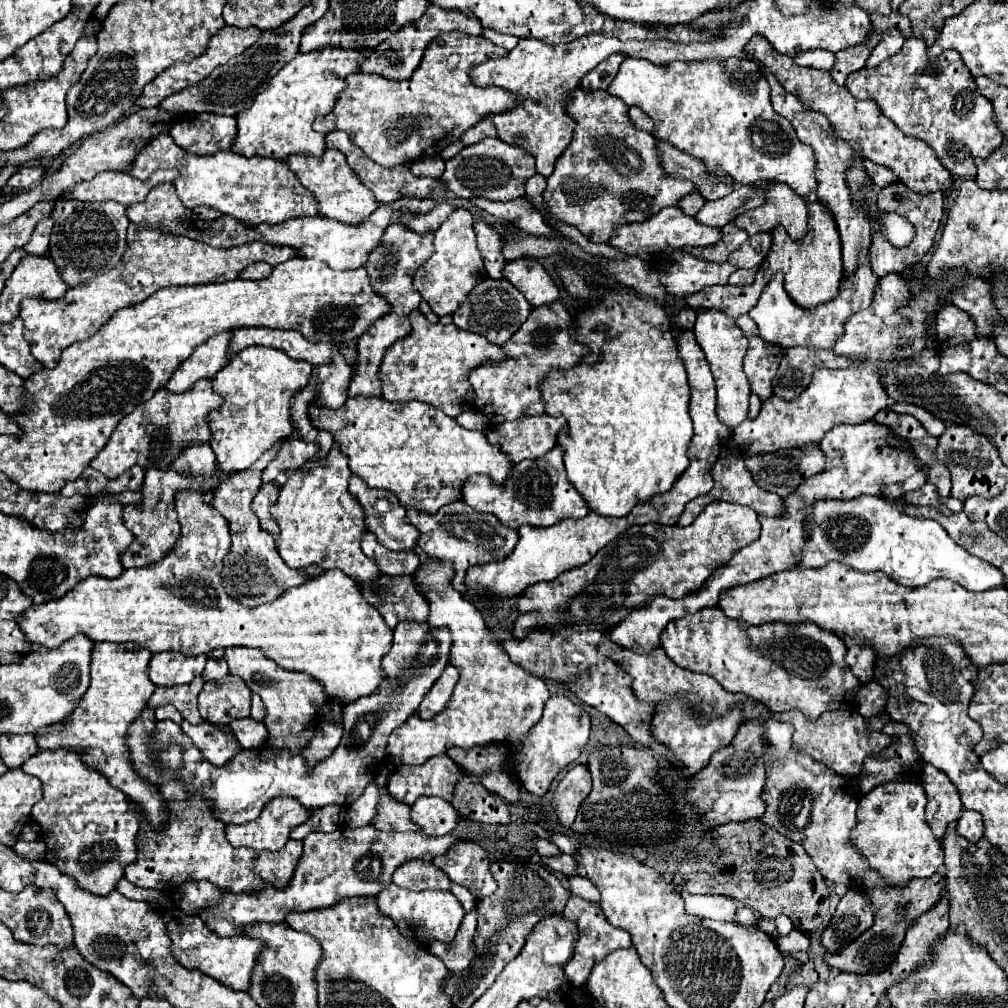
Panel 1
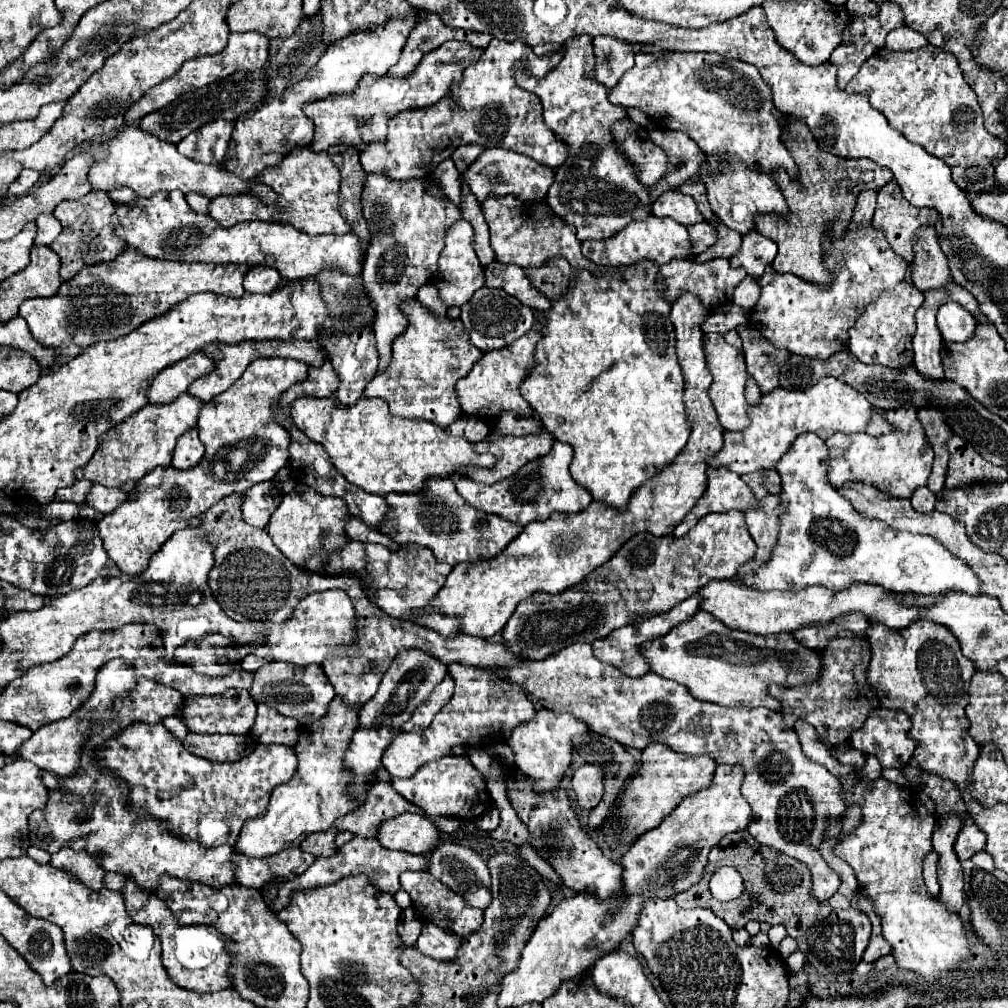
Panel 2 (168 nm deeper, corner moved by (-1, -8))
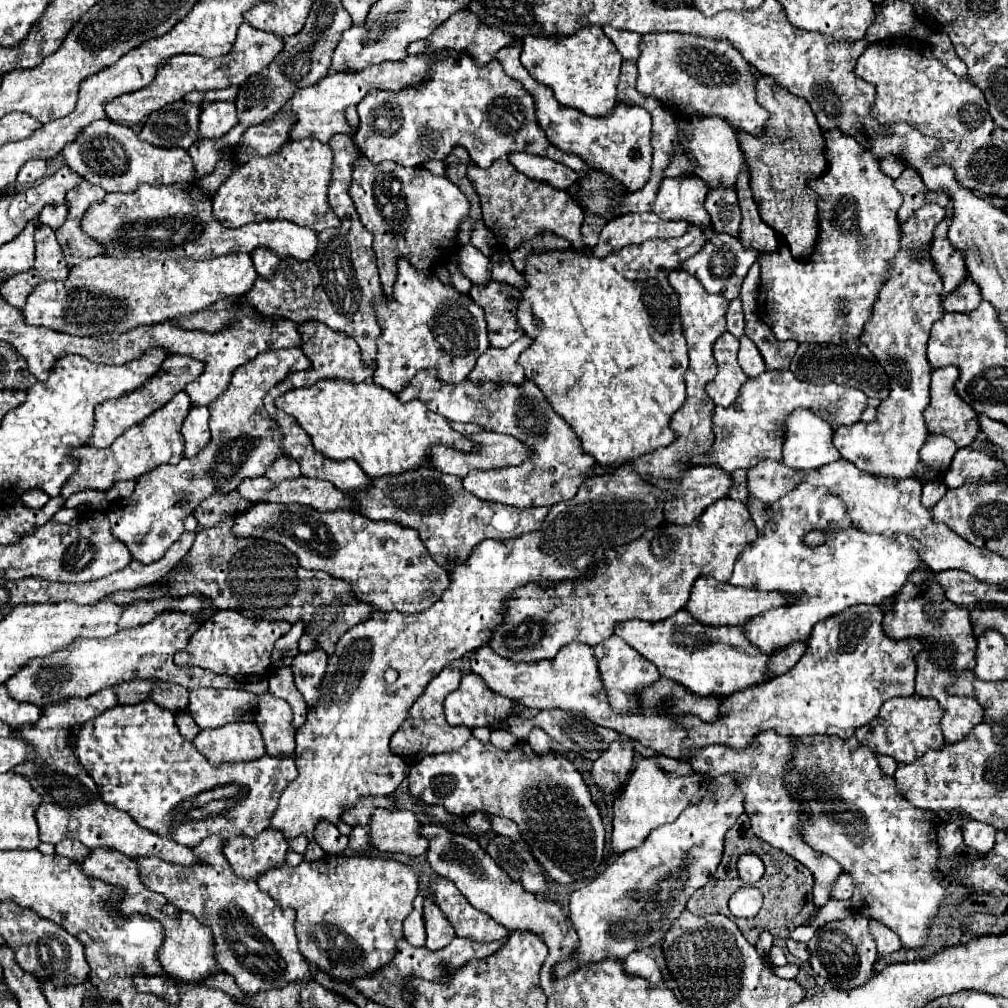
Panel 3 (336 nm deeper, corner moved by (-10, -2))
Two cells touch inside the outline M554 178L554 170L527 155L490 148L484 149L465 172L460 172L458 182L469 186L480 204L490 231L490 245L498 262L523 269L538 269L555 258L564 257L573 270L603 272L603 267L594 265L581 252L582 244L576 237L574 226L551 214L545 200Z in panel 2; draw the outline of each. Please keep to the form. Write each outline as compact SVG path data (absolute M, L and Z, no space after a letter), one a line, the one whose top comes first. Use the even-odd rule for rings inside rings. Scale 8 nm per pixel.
M490 148L484 149L479 157L469 164L465 172L460 172L458 182L469 186L479 204L484 203L489 196L506 197L509 195L524 202L544 202L554 178L554 170L544 167L527 155L508 149Z
M513 195L489 196L480 207L490 231L490 245L495 252L496 260L503 265L538 269L555 258L564 257L573 270L584 270L589 273L603 272L603 267L594 265L593 261L587 259L581 252L582 244L576 237L574 226L551 214L547 202L524 202Z

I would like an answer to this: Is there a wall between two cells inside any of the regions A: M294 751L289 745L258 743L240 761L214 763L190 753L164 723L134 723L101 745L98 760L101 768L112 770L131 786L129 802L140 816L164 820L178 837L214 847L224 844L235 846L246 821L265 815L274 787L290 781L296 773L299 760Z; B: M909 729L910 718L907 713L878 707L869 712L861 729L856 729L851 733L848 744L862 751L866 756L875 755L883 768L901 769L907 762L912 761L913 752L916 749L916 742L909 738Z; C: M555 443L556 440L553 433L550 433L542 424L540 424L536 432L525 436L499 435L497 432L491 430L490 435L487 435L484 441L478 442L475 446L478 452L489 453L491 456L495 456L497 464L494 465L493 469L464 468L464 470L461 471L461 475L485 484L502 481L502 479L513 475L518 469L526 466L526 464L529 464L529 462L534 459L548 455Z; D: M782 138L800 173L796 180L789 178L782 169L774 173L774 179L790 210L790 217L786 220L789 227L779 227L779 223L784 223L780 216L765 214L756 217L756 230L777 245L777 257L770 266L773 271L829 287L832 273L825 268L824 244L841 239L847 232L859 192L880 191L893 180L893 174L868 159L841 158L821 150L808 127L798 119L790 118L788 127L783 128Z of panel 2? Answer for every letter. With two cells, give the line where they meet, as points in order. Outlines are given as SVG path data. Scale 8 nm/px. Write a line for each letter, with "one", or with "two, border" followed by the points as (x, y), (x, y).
A: one
B: one
C: one
D: one

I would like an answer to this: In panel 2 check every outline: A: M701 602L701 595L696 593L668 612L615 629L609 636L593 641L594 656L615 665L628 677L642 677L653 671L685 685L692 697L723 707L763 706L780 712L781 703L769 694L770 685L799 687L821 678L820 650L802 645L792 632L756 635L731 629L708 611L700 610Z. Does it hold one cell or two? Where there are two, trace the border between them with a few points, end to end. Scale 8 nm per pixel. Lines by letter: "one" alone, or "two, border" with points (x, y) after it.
A: two, border (699, 610), (665, 634), (649, 640), (642, 647), (642, 655), (648, 661), (650, 670)

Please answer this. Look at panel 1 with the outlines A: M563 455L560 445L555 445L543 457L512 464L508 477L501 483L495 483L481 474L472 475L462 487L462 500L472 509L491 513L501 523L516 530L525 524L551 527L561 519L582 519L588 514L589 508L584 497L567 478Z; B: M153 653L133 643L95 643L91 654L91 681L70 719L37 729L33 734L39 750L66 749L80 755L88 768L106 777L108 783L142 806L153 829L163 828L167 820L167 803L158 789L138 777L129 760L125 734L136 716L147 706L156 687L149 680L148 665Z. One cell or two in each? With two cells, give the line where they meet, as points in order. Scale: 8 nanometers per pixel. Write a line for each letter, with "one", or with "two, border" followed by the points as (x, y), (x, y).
A: one
B: one

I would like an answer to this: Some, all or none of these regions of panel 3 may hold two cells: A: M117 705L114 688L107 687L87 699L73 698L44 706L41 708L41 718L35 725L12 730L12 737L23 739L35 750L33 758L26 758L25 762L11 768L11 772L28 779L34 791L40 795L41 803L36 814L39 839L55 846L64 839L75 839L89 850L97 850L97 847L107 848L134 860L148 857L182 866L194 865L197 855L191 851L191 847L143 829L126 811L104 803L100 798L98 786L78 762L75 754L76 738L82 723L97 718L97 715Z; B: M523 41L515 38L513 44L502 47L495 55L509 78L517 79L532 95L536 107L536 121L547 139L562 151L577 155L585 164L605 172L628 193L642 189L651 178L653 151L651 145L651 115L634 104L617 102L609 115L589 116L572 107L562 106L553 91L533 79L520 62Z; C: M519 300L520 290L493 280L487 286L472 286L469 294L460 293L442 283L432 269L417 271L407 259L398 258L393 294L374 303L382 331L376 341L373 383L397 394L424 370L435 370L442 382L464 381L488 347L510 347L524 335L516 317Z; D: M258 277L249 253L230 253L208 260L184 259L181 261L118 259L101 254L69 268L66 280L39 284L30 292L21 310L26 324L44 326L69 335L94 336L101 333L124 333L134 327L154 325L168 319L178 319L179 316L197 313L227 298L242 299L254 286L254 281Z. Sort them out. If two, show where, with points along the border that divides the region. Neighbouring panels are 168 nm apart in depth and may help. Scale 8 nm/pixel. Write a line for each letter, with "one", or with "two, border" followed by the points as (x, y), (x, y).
A: one
B: one
C: two, border (469, 293), (469, 296), (483, 311), (487, 339), (491, 345)
D: one

